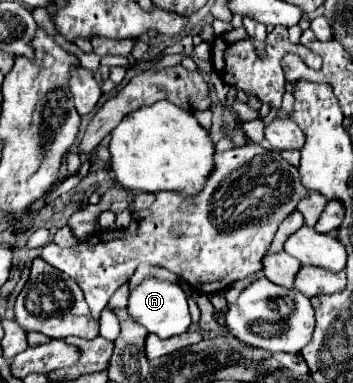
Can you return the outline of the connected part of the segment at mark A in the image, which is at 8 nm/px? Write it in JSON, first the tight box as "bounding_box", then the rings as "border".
{"bounding_box":[128,279,192,339],"border":[[[146,279],[136,289],[130,291],[128,313],[132,315],[132,319],[136,323],[144,325],[150,333],[158,335],[160,339],[180,335],[180,333],[188,331],[188,327],[192,323],[190,321],[190,311],[188,311],[188,299],[186,299],[186,293],[182,291],[182,287],[176,285],[176,283],[156,281],[156,279]]]}

